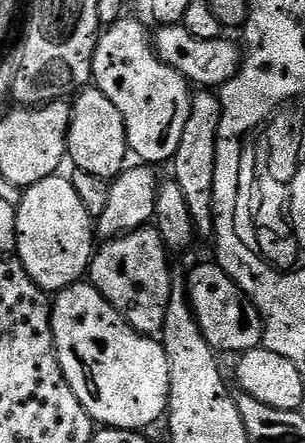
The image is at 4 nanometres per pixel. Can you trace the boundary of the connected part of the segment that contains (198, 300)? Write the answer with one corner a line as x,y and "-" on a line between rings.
218,263
199,264
185,280
185,291
195,315
197,326
216,353
242,354
260,347
263,342
263,320
247,295
235,284
235,279

